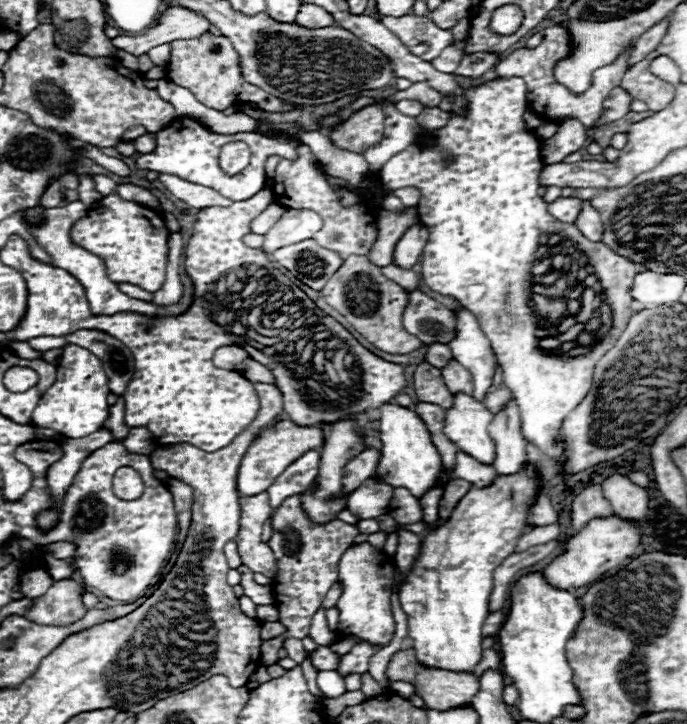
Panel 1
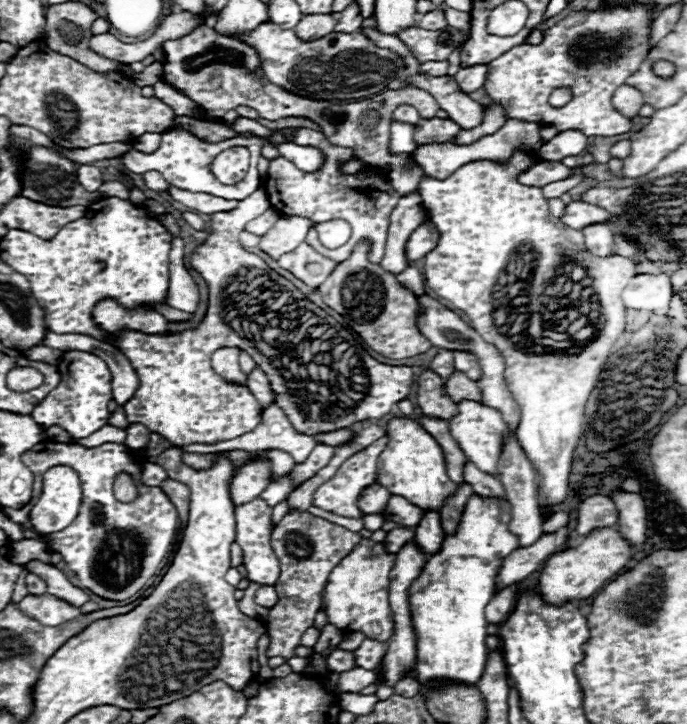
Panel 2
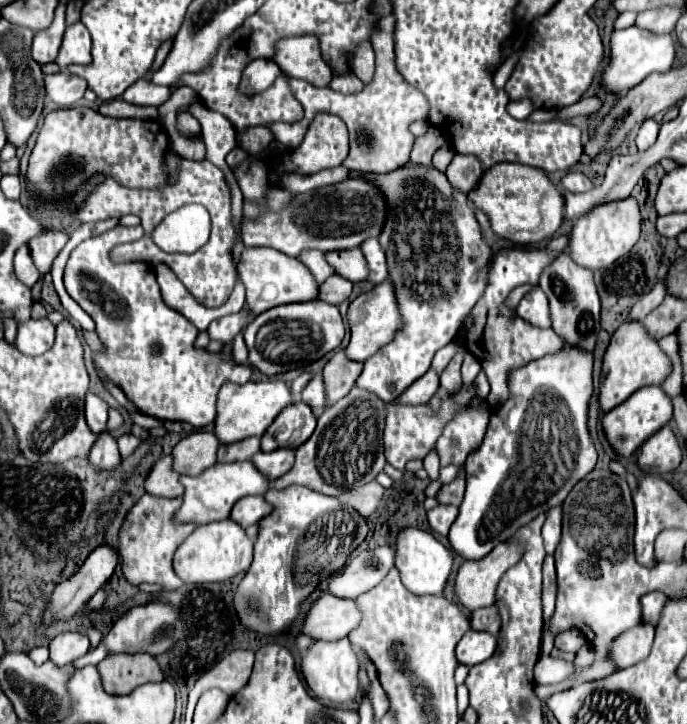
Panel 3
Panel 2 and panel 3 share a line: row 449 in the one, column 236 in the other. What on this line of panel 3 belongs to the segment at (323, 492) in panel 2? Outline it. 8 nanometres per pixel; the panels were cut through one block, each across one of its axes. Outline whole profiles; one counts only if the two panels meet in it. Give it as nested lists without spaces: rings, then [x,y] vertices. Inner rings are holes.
[[[116,226],[110,232],[104,232],[100,236],[92,236],[84,242],[80,242],[66,264],[64,270],[64,284],[66,292],[86,310],[92,320],[96,322],[96,334],[100,336],[102,344],[106,346],[106,354],[94,354],[94,362],[104,370],[104,374],[116,382],[124,394],[136,404],[136,408],[148,416],[160,418],[160,420],[182,420],[192,424],[194,428],[204,428],[216,418],[216,396],[224,382],[244,384],[250,380],[252,366],[238,366],[234,360],[222,362],[218,354],[208,354],[206,350],[196,350],[196,326],[188,322],[182,314],[168,308],[162,302],[154,268],[146,262],[132,261],[116,264],[110,258],[110,252],[114,246],[134,242],[142,238],[144,230],[142,226]],[[160,344],[160,354],[152,354],[152,346]]]

